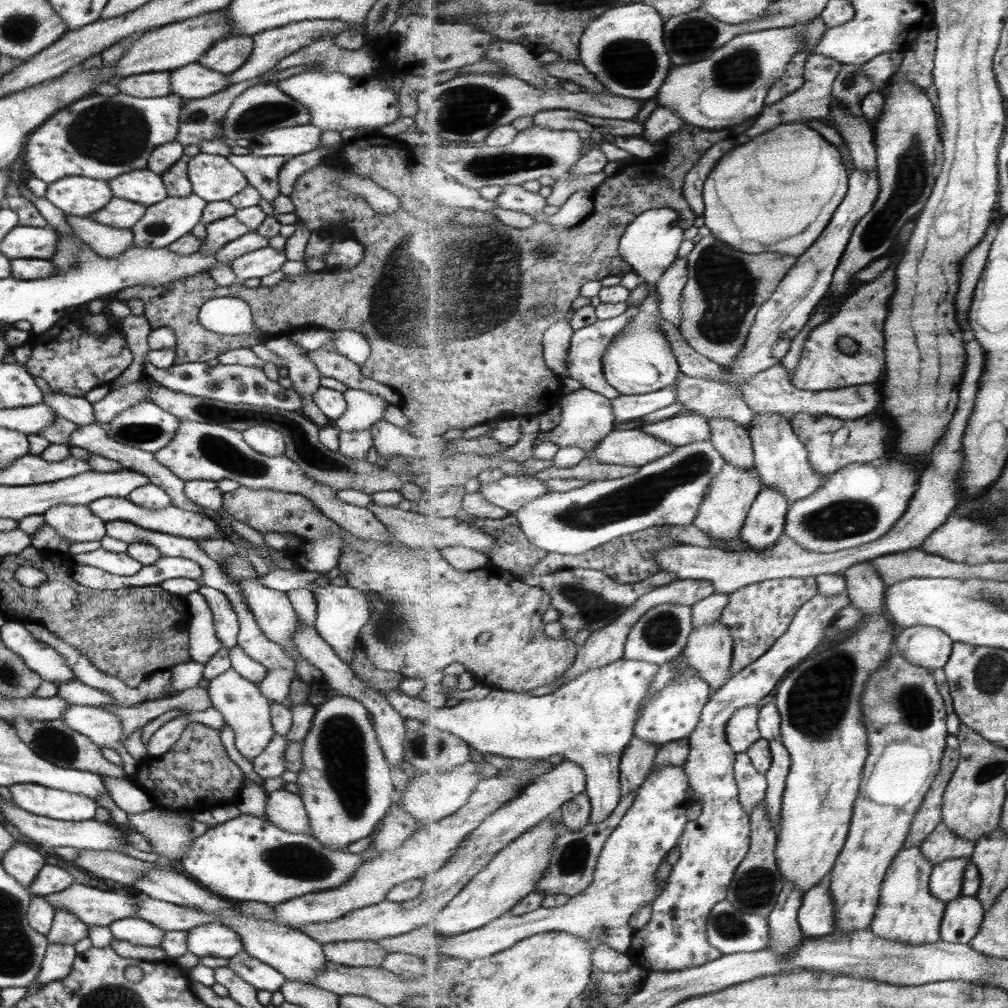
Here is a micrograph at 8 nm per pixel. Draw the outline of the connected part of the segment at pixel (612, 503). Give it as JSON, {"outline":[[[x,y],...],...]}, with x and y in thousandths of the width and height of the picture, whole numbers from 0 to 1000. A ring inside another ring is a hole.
{"outline":[[[694,437],[693,438],[688,438],[682,442],[671,443],[671,445],[658,454],[651,456],[650,458],[641,460],[635,463],[635,467],[632,470],[626,472],[620,472],[608,476],[591,476],[585,477],[576,484],[570,484],[564,488],[545,488],[540,490],[537,494],[533,494],[521,500],[517,503],[515,508],[512,508],[512,513],[515,515],[519,528],[523,531],[523,534],[533,543],[544,548],[555,548],[562,551],[575,551],[582,547],[587,547],[588,544],[595,543],[597,540],[610,536],[611,534],[628,530],[646,523],[659,522],[659,521],[685,521],[694,510],[694,502],[698,498],[698,494],[701,492],[703,483],[706,482],[707,476],[710,472],[717,467],[718,460],[721,456],[718,452],[707,442],[705,437]]]}

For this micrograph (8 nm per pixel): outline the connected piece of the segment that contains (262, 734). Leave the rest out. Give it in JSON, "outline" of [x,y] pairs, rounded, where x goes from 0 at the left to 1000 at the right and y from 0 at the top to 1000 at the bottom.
{"outline":[[[229,663],[214,671],[205,679],[208,702],[219,707],[223,719],[232,726],[232,741],[243,755],[250,757],[259,748],[271,730],[268,717],[267,696],[257,688],[254,679],[241,675]]]}

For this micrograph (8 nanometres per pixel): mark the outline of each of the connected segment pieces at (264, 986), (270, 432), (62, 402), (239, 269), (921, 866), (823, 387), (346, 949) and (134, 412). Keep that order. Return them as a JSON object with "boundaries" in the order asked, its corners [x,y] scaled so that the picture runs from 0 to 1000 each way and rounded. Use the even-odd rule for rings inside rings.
{"boundaries":[[[[242,943],[234,946],[231,950],[225,950],[225,952],[225,959],[233,963],[239,972],[252,978],[254,982],[277,983],[279,977],[284,973],[275,962],[257,954],[254,950],[249,950]]],[[[252,422],[239,431],[243,440],[261,452],[279,452],[284,445],[281,431],[271,425]]],[[[51,389],[44,391],[41,400],[50,403],[57,414],[64,415],[76,424],[94,420],[91,401],[83,393],[73,394]]],[[[265,243],[257,248],[236,254],[233,258],[228,258],[228,265],[234,278],[239,281],[249,276],[258,278],[265,272],[275,270],[283,259],[284,254],[281,248],[274,249]]],[[[913,840],[896,841],[889,849],[878,870],[874,884],[873,900],[863,922],[874,931],[900,937],[926,937],[935,933],[933,919],[940,897],[934,894],[923,881],[927,857]]],[[[896,251],[888,253],[888,259],[872,276],[849,284],[832,302],[828,312],[808,325],[788,371],[788,382],[791,385],[813,389],[872,379],[872,375],[878,371],[877,321],[890,290],[889,266],[895,254]],[[839,333],[851,339],[849,350],[840,351],[832,345],[832,336]]],[[[368,934],[326,935],[319,938],[323,954],[338,958],[376,959],[385,945],[377,937]]],[[[146,397],[118,408],[104,422],[104,429],[114,438],[152,449],[172,437],[178,418]]]]}

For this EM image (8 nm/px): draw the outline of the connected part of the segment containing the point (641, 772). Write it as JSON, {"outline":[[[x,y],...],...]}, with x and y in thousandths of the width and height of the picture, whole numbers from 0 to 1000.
{"outline":[[[629,730],[618,748],[615,759],[617,792],[632,786],[651,759],[654,741],[643,734]]]}

